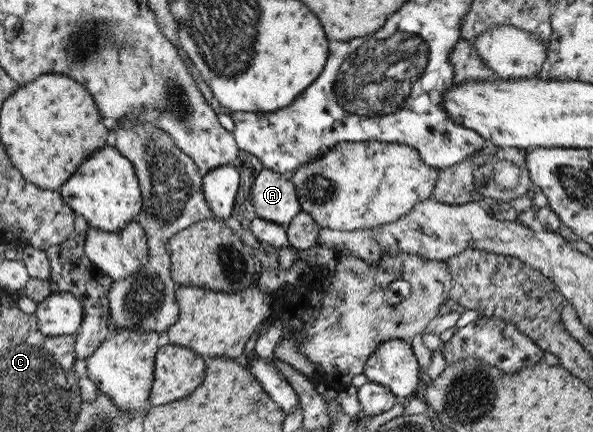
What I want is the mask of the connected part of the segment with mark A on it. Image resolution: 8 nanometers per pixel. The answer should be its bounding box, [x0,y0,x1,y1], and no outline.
[250,169,300,226]

